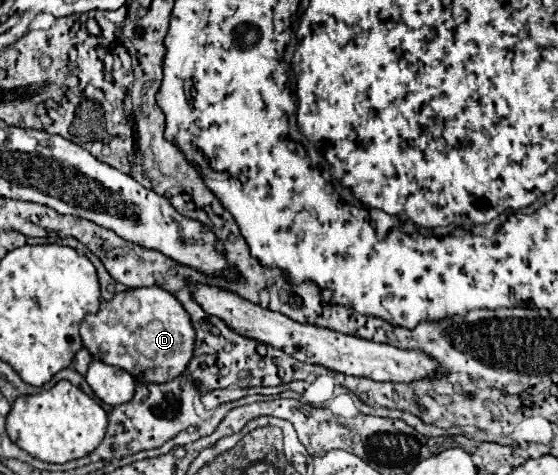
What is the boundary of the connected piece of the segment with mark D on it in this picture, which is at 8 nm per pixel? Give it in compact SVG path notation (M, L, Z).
M152 285L116 293L104 309L84 317L80 337L94 359L128 371L138 383L166 383L184 373L192 359L196 335L176 297Z

